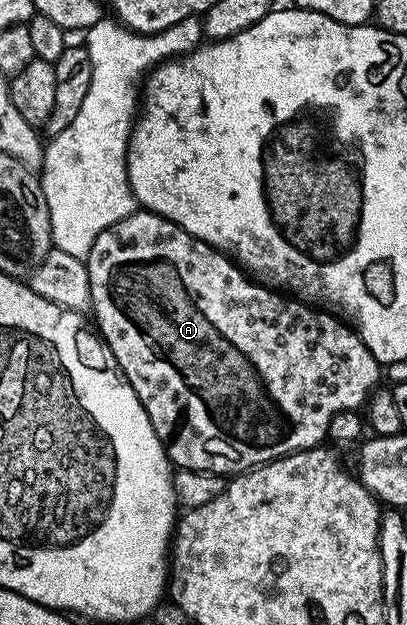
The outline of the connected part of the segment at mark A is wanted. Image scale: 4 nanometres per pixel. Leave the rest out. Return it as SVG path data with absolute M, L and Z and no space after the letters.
M136 209L128 217L104 229L104 233L96 237L84 262L90 278L90 306L97 334L106 344L106 350L114 354L114 359L118 362L118 370L126 376L136 397L144 405L152 421L152 429L156 429L156 437L160 437L160 441L165 445L166 455L175 468L183 471L207 471L233 477L285 455L317 447L327 438L328 423L332 417L345 411L365 408L372 392L379 386L380 364L363 345L357 331L328 311L315 309L293 297L287 297L285 294L255 283L223 252L215 251L204 241L184 233L184 229L160 217L155 211Z

